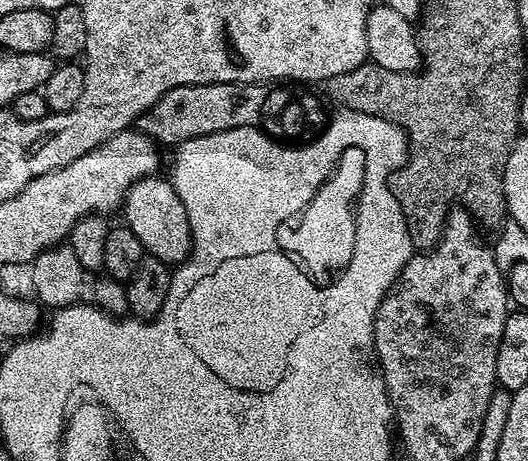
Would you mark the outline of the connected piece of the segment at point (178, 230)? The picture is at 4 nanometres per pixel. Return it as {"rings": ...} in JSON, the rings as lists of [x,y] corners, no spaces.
{"rings":[[[147,176],[131,184],[124,199],[125,210],[125,225],[130,227],[136,240],[140,240],[143,251],[149,257],[158,258],[167,264],[185,260],[190,252],[188,212],[169,177]]]}

